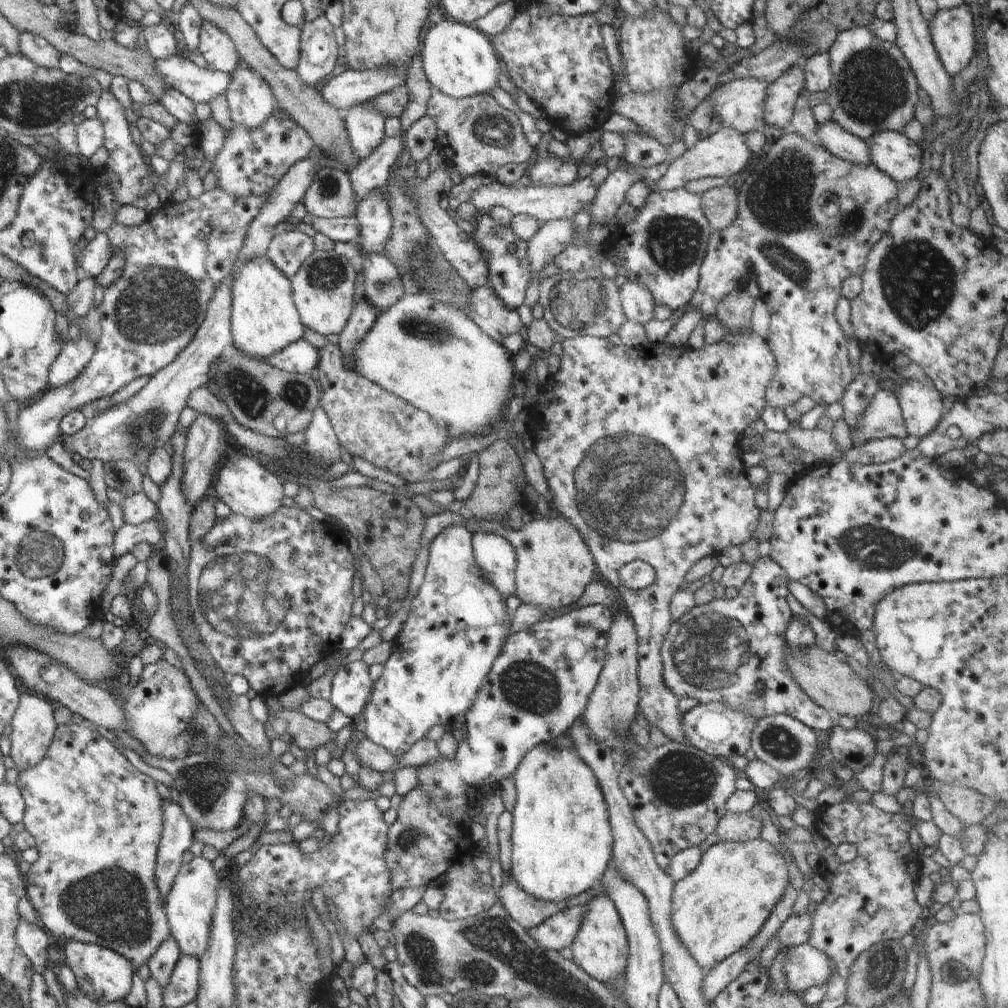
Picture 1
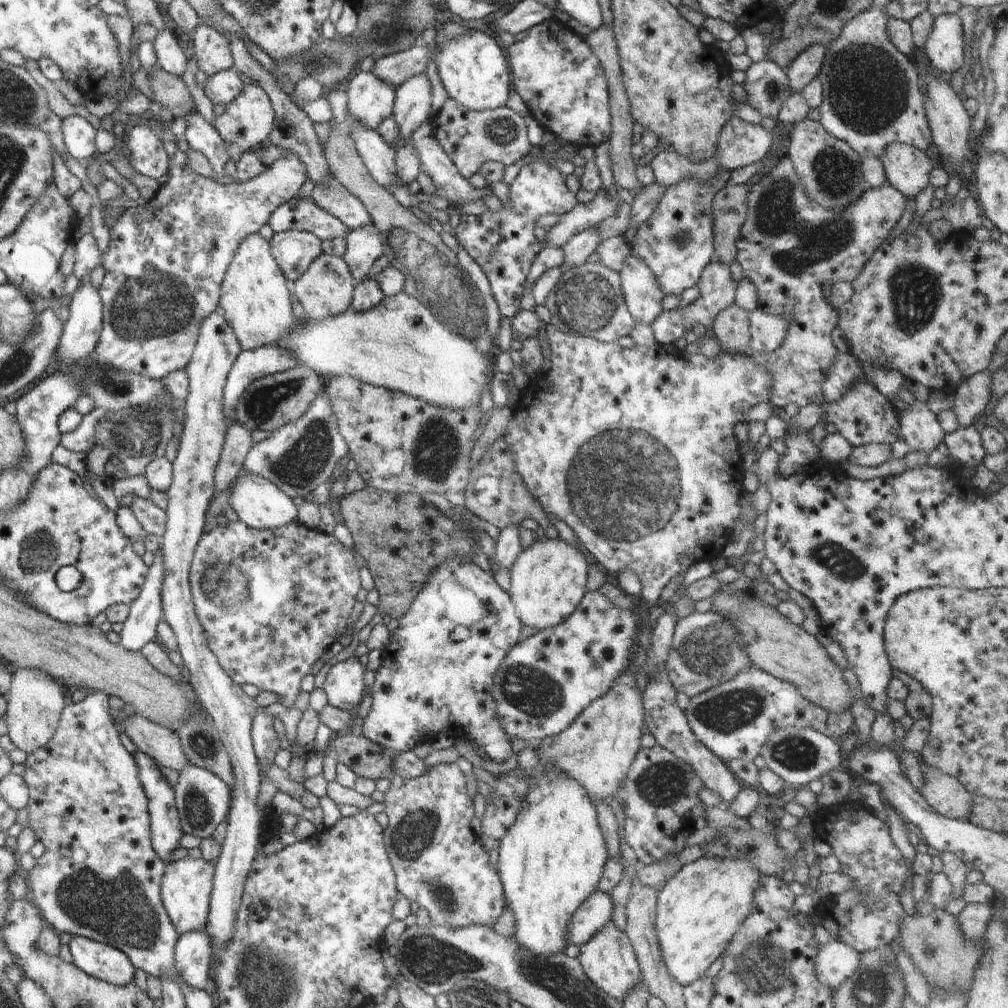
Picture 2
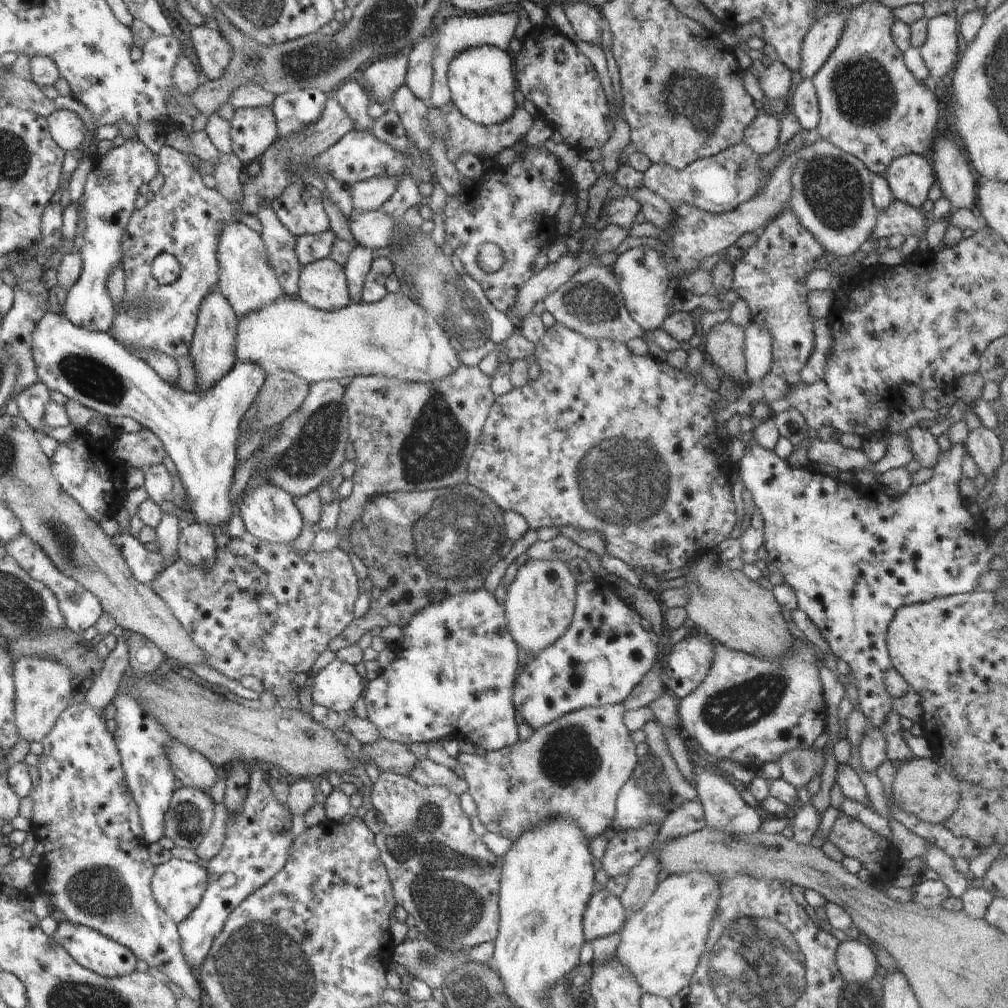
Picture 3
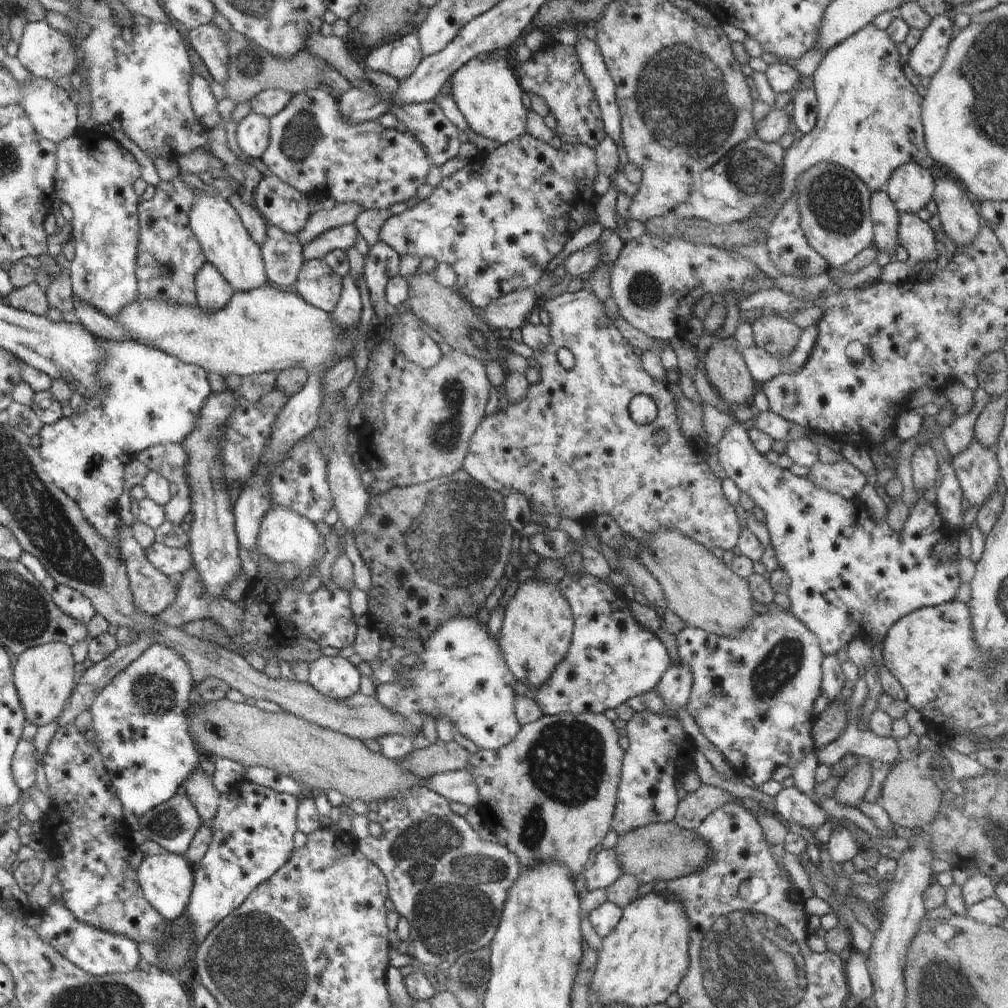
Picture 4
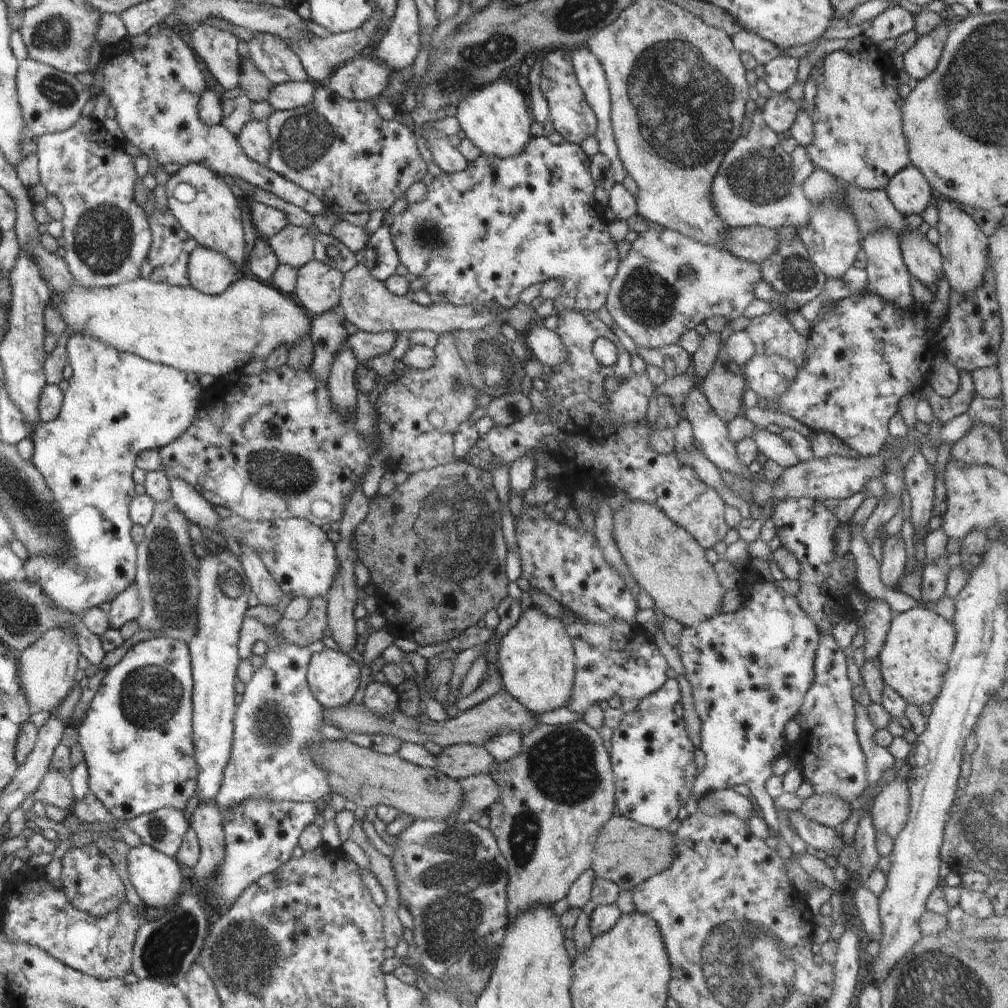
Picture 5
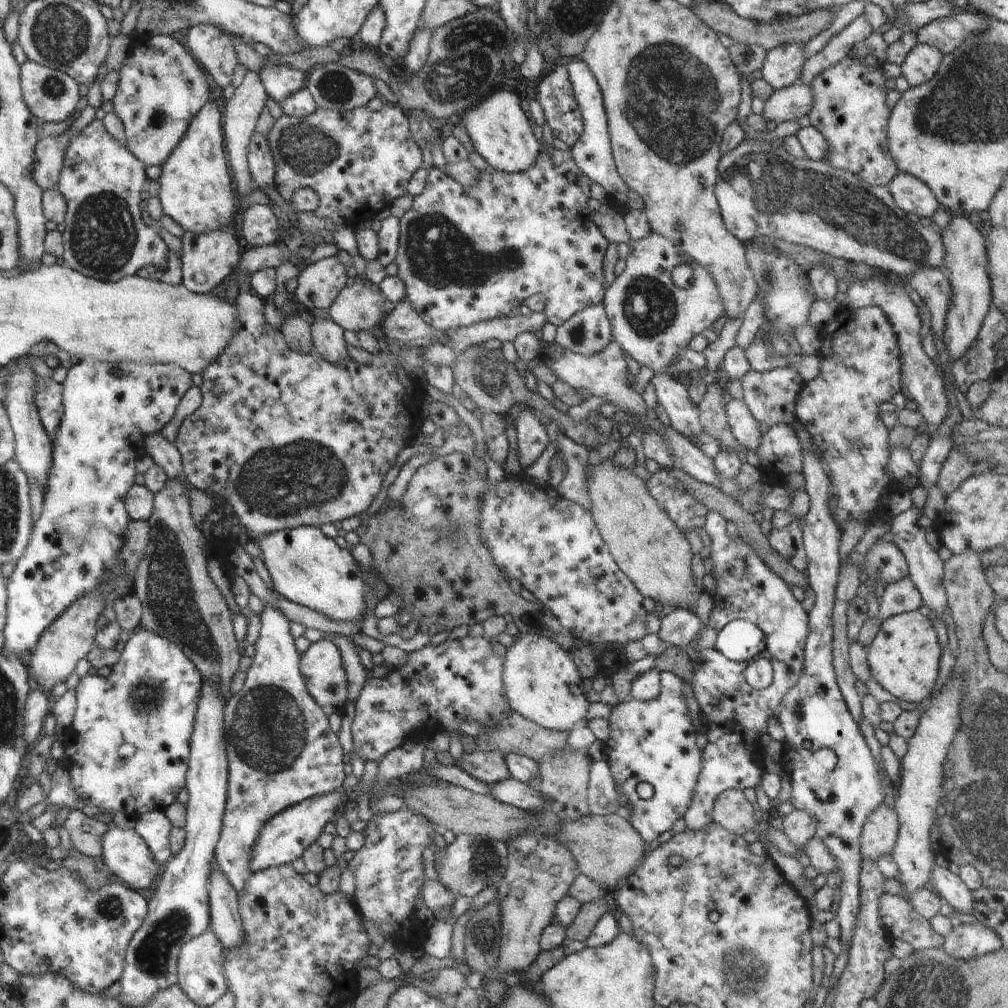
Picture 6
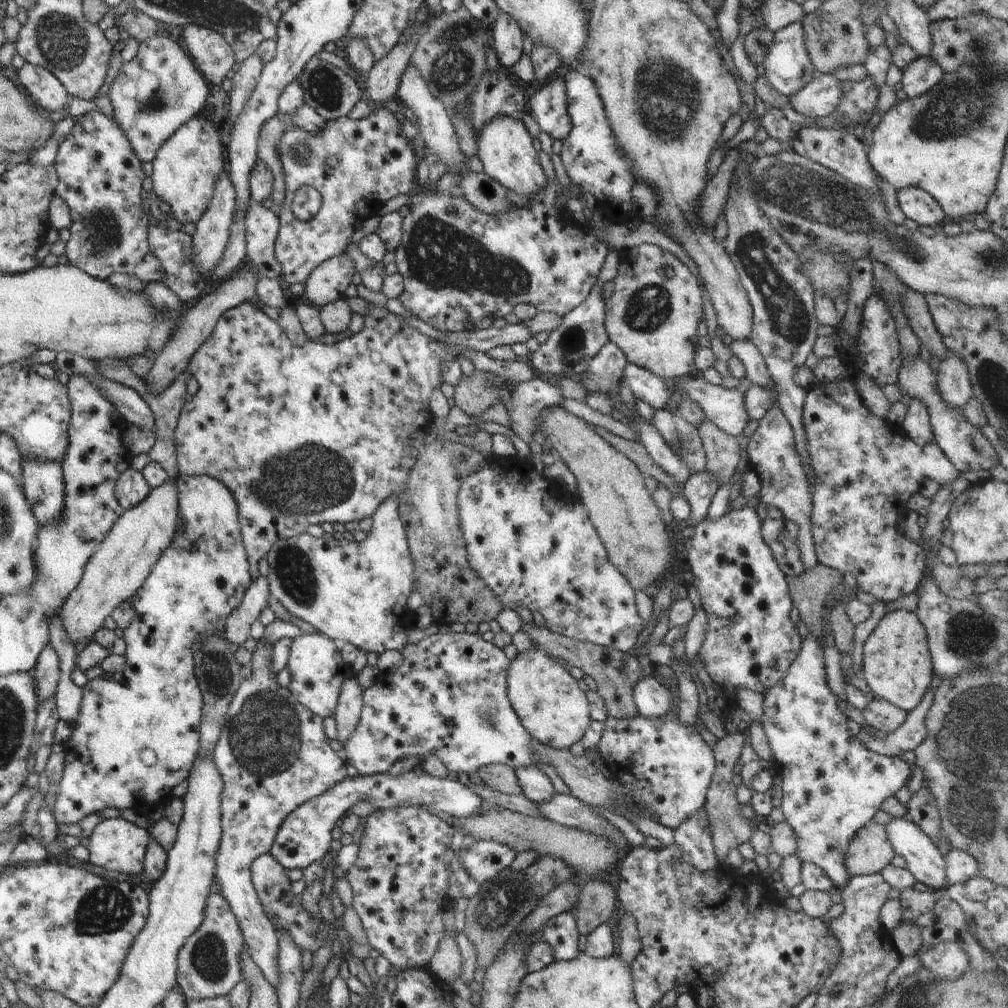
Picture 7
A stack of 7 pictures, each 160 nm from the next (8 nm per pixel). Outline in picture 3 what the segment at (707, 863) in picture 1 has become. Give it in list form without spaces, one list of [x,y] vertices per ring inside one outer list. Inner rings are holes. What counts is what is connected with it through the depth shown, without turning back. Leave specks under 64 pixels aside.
[[[705,872],[672,874],[658,884],[644,908],[625,918],[620,930],[620,944],[614,956],[616,962],[624,966],[628,974],[632,974],[642,994],[670,1001],[672,996],[688,987],[700,956],[704,953],[705,943],[709,940],[708,930],[718,900],[718,877],[714,878]]]

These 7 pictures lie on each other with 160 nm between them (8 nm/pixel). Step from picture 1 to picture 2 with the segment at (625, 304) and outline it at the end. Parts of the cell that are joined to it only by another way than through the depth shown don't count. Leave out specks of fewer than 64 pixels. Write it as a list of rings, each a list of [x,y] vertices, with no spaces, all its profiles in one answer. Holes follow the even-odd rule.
[[[632,254],[626,258],[620,275],[621,289],[630,314],[636,323],[650,325],[662,312],[662,299],[665,296],[656,277],[642,259]]]

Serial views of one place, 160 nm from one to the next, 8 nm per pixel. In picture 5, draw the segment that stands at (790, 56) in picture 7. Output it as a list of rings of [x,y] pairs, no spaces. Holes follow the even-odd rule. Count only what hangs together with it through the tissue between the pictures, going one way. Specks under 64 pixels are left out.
[[[779,55],[764,65],[763,80],[773,92],[786,93],[797,82],[798,67],[798,59]]]

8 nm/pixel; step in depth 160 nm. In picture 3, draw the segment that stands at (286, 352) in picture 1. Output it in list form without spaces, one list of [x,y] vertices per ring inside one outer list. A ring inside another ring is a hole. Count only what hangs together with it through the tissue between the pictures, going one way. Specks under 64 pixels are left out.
[[[47,313],[36,322],[29,339],[34,367],[39,381],[50,390],[83,404],[103,417],[130,417],[146,429],[154,432],[164,444],[186,491],[190,513],[194,515],[195,524],[210,526],[228,526],[230,516],[237,512],[232,506],[232,480],[238,458],[236,447],[240,442],[240,428],[248,408],[255,403],[261,393],[266,374],[256,368],[256,364],[235,364],[232,371],[220,378],[215,386],[206,392],[188,393],[164,382],[147,362],[135,357],[126,350],[109,332],[86,330],[74,326],[63,314]]]

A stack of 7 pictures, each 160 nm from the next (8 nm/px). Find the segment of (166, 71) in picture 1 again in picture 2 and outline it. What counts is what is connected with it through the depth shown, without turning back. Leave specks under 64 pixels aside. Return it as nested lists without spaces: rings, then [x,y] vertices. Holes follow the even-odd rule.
[[[232,68],[208,76],[206,82],[201,87],[214,105],[227,105],[237,97],[244,84],[245,79],[243,76],[235,68]]]

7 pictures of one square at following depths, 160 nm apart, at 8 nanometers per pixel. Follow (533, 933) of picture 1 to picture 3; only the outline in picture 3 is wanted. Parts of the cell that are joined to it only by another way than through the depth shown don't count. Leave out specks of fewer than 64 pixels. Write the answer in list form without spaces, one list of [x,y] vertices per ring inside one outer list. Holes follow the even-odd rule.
[[[597,890],[588,902],[584,921],[586,941],[603,938],[619,932],[625,922],[625,912],[618,897],[608,890]]]

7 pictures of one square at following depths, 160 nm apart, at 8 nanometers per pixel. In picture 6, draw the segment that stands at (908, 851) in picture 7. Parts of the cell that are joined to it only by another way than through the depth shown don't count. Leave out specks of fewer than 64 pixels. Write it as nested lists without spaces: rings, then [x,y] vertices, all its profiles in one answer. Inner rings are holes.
[[[934,864],[932,868],[932,880],[936,892],[944,901],[956,910],[962,913],[971,914],[974,900],[972,900],[972,891],[970,891],[964,882],[960,880],[954,868],[942,868]]]

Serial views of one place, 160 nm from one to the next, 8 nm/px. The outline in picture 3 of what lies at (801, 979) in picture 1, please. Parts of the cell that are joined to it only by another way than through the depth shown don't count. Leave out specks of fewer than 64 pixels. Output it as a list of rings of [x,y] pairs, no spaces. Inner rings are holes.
[[[847,939],[839,944],[836,966],[845,983],[853,983],[857,988],[864,987],[880,968],[873,945],[864,945],[858,939]]]

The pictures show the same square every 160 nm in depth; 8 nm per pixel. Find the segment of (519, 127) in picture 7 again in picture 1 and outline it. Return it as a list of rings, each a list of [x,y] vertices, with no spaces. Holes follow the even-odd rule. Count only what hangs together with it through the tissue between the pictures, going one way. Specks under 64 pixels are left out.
[[[449,17],[444,18],[428,28],[421,48],[427,80],[448,96],[459,99],[475,94],[490,94],[492,88],[498,85],[496,76],[503,66],[488,35],[483,31],[470,28]]]

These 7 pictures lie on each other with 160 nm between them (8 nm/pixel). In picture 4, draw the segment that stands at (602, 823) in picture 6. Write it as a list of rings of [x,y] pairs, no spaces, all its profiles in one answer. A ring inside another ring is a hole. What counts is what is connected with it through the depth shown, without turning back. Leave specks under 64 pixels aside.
[[[664,822],[640,826],[618,835],[618,844],[613,848],[626,876],[636,878],[641,885],[652,882],[668,882],[692,874],[708,864],[710,850],[704,846],[704,840],[693,830],[684,829],[675,822]]]

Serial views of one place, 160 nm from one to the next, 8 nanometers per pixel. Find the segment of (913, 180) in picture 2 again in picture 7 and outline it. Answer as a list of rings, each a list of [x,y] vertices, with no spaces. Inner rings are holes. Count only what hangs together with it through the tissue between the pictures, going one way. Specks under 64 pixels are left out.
[[[920,188],[897,190],[897,202],[906,218],[917,222],[923,231],[930,231],[935,226],[943,226],[948,218],[928,192]]]

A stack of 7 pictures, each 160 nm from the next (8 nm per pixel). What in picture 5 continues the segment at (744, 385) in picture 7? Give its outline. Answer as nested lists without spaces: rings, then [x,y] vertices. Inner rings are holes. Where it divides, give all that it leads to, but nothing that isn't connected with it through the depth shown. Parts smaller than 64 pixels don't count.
[[[756,425],[751,439],[756,444],[758,452],[761,452],[768,460],[776,462],[785,469],[798,465],[800,462],[796,452],[780,435],[770,434],[766,429],[764,430],[764,428]]]

